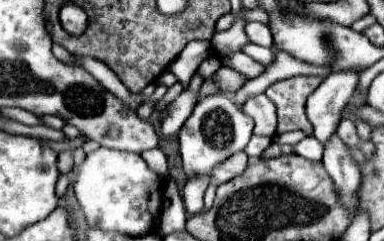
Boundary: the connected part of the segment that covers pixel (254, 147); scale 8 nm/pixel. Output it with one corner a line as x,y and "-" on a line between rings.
252,136
250,138
250,144
246,146
246,154
248,156
252,156
252,158
258,158
266,148
268,148
268,144
270,144
270,138
264,138
264,136

